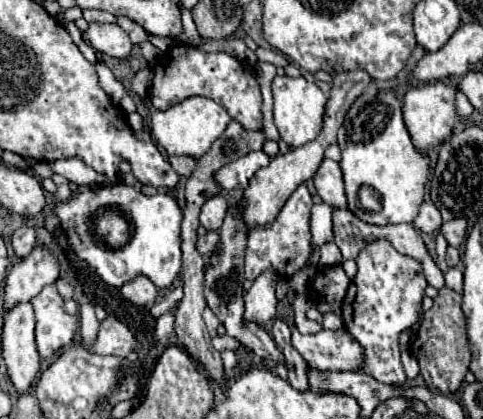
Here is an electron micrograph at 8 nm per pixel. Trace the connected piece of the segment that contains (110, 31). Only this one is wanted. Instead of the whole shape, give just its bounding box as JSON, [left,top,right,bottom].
[85,22,133,58]

